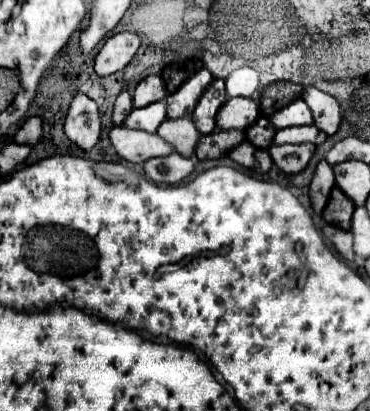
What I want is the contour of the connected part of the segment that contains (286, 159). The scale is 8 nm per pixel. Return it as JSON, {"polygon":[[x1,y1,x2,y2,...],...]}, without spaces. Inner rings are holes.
{"polygon":[[273,144,269,148,269,154,273,158,273,162,285,172,285,174,297,174,301,172,307,162,311,160,315,152,313,144]]}

